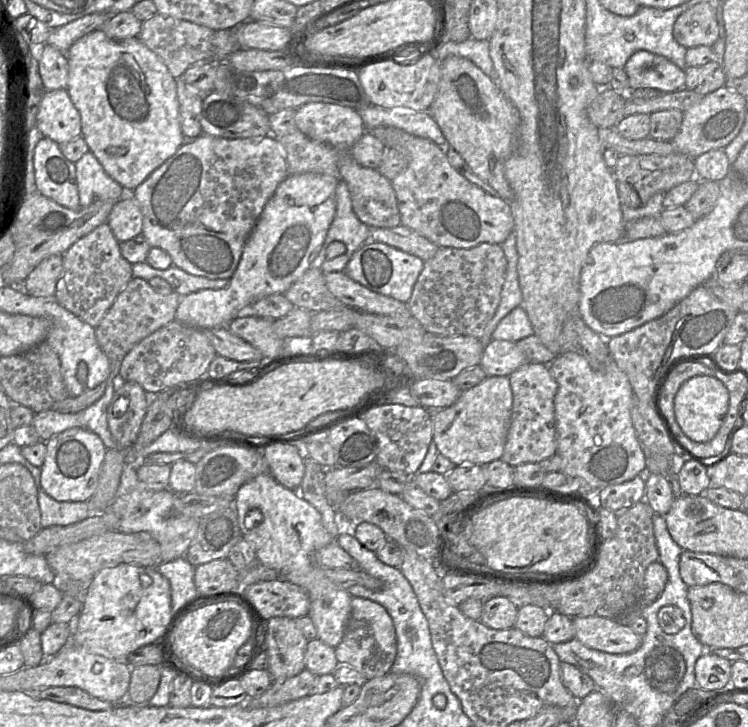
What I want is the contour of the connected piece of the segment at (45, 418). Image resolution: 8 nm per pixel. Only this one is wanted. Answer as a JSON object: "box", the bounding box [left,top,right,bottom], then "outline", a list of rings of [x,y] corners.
{"box":[31,410,83,441],"outline":[[[46,410],[36,413],[31,424],[37,431],[41,441],[48,441],[54,435],[71,428],[83,428],[81,411],[77,413],[60,413]]]}

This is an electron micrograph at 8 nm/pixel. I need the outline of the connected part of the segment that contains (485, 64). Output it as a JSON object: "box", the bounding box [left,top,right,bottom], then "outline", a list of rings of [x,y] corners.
{"box":[434,37,496,79],"outline":[[[469,37],[463,42],[443,41],[435,49],[434,54],[439,61],[443,61],[449,55],[469,59],[486,75],[496,79],[496,71],[490,57],[489,39],[477,40]]]}

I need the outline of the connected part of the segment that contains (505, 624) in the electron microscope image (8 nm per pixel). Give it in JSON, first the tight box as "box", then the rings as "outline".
{"box":[480,597,519,629],"outline":[[[491,597],[484,601],[480,621],[493,629],[514,627],[519,607],[507,597]]]}

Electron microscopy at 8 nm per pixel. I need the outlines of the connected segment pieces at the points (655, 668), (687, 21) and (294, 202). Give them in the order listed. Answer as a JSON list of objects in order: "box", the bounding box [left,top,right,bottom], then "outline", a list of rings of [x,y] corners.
[{"box":[645,645,685,691],"outline":[[[667,645],[657,646],[645,657],[645,677],[650,685],[659,691],[675,691],[685,671],[685,659],[673,647]]]},{"box":[673,1,720,49],"outline":[[[705,1],[688,8],[676,19],[673,36],[686,49],[712,47],[720,38],[716,9]]]},{"box":[175,173,339,329],"outline":[[[289,173],[277,186],[265,204],[256,224],[244,244],[240,261],[230,277],[230,283],[222,289],[204,289],[182,296],[175,313],[175,320],[200,329],[210,329],[227,324],[238,317],[239,311],[254,301],[285,291],[298,280],[318,254],[325,240],[336,211],[336,187],[339,177],[319,173]]]}]

